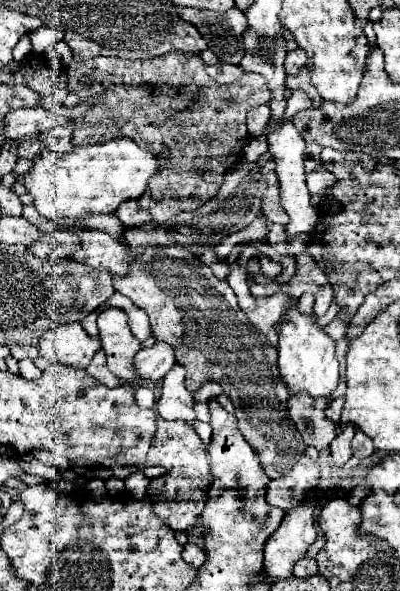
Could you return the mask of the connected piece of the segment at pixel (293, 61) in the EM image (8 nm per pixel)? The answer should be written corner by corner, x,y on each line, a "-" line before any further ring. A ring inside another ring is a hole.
294,49
294,51
288,51
286,59
284,59
284,71
286,75
296,75
300,71
300,67
306,65
306,53
302,49

